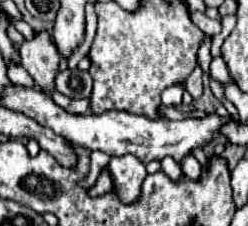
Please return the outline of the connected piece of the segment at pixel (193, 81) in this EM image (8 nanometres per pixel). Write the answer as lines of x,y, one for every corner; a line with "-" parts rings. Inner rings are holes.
197,66
195,71
193,71
193,73
187,77
187,81
185,81
185,89
191,93
191,97
193,97
195,101
197,101
203,93
202,73
202,69

